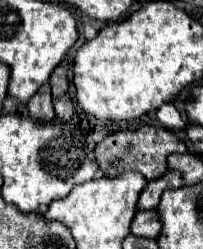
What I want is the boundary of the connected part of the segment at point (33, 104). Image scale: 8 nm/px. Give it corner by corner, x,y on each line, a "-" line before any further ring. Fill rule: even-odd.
49,84
41,86
39,92
27,102
27,108
29,108
31,118
41,120
41,122
51,122
55,118
55,110
51,104
51,86

